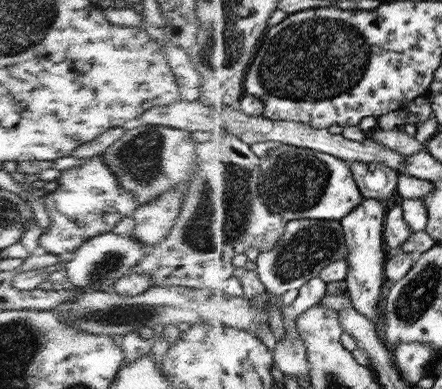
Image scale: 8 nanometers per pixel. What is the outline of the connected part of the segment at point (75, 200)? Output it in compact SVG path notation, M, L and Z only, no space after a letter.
M100 156L87 158L81 165L60 174L59 187L47 193L44 199L51 224L39 239L39 247L51 254L69 256L89 238L113 230L117 222L126 216L131 217L139 206L134 194L119 184Z

